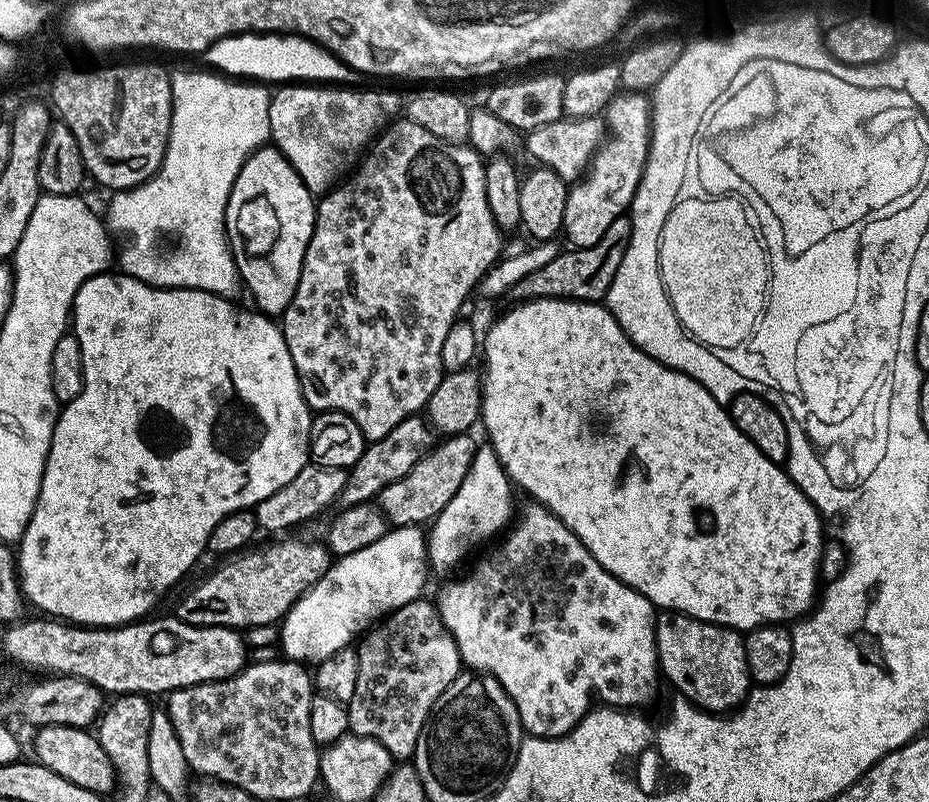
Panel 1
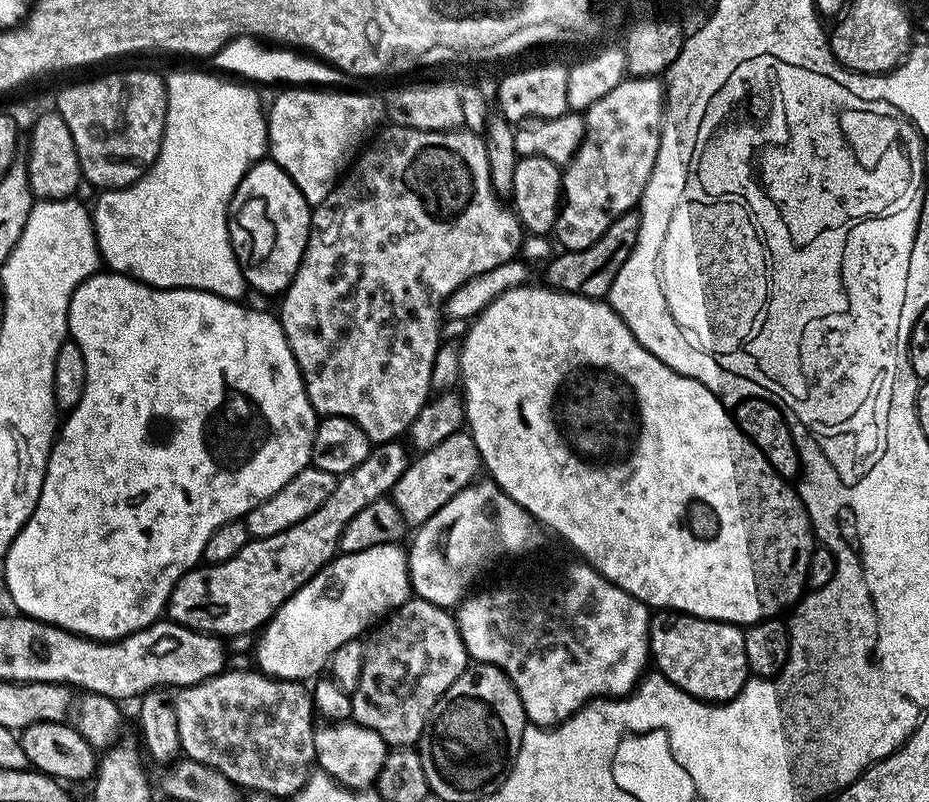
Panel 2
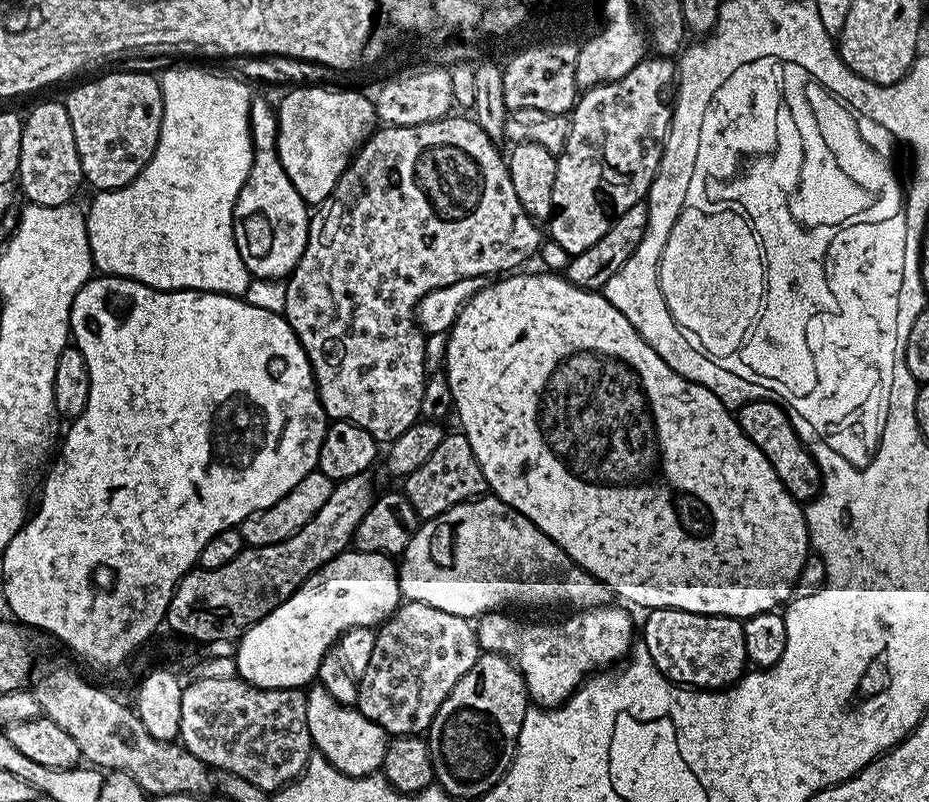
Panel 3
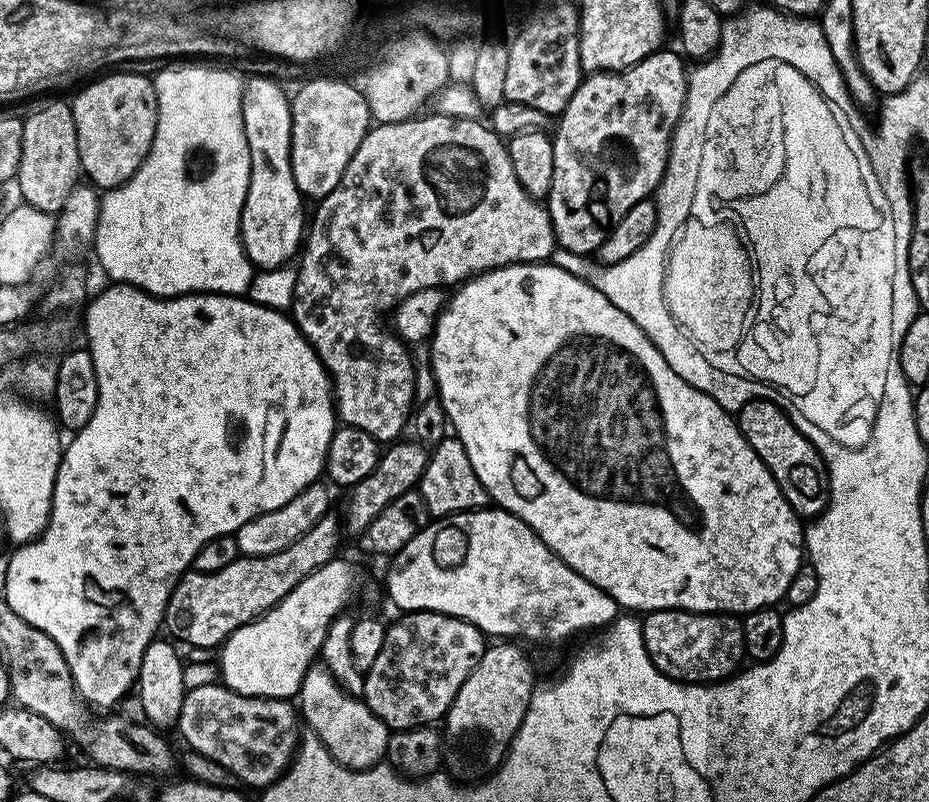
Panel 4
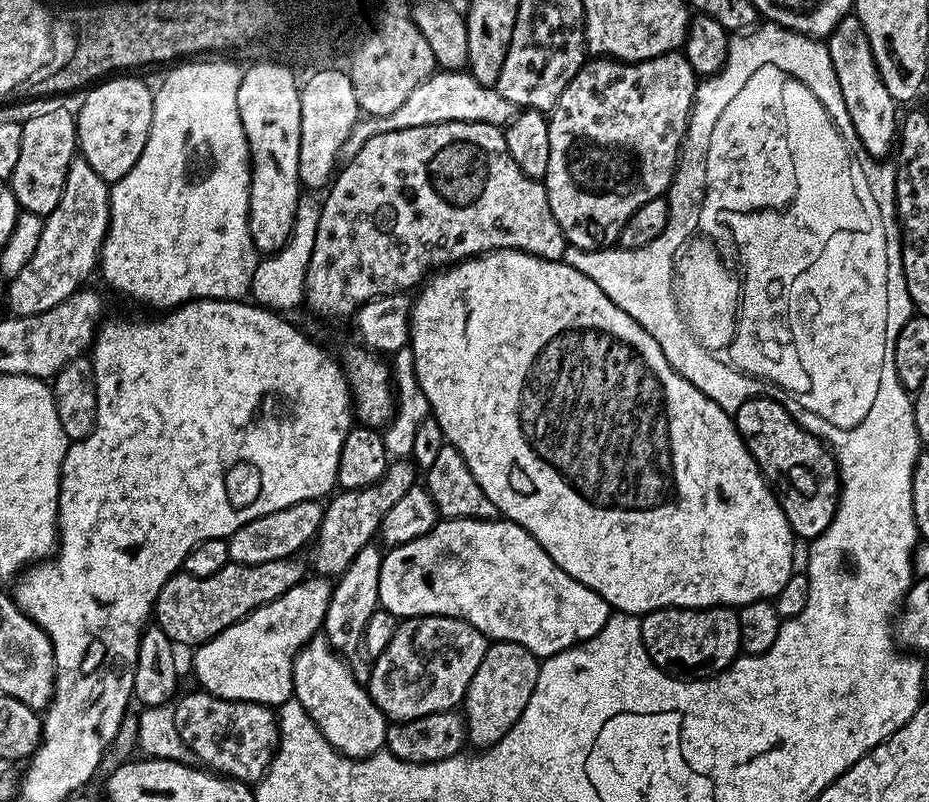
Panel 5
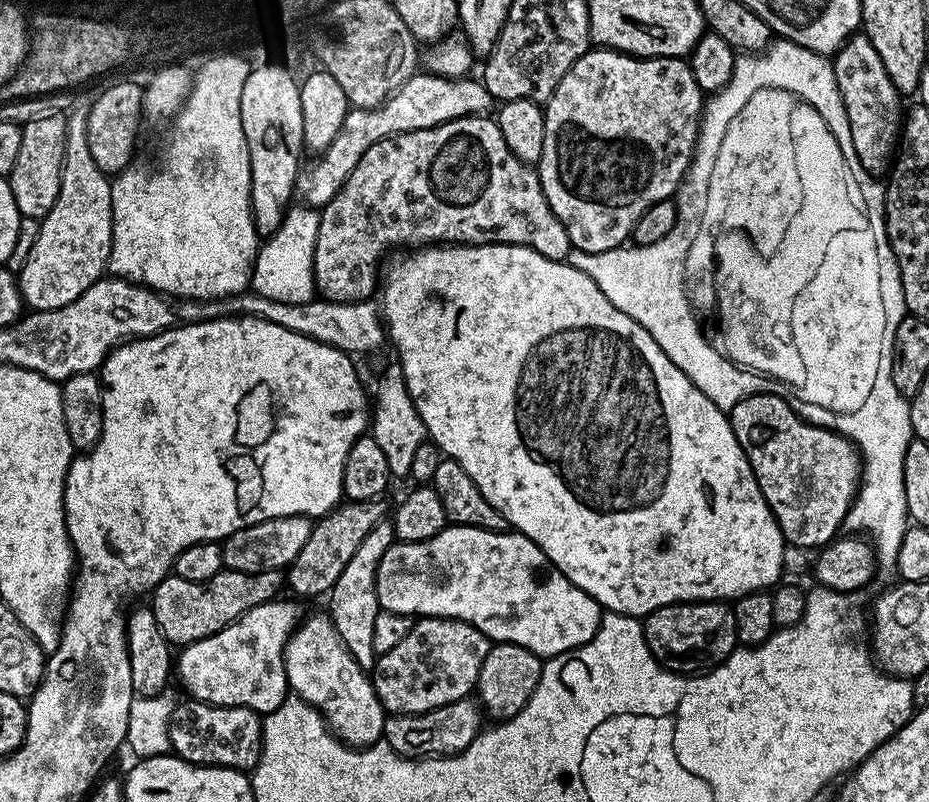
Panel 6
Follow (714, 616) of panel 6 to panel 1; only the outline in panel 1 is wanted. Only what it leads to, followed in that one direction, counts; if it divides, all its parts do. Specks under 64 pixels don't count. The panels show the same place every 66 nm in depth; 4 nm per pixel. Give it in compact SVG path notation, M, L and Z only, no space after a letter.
M664 610L656 618L656 653L660 659L660 670L665 681L669 680L677 688L681 697L687 698L703 708L705 712L728 714L741 707L748 699L752 675L746 666L744 636L735 628L726 628L723 624L711 624L705 620L696 620L684 612Z

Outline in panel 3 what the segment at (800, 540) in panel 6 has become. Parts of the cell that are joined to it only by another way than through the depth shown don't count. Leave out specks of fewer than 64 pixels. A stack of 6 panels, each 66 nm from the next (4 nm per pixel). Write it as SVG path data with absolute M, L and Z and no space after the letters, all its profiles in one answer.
M751 400L748 404L741 404L738 409L740 429L766 454L766 462L774 466L774 474L782 482L784 489L790 493L795 500L811 502L815 500L820 492L820 471L814 462L814 458L808 453L804 443L798 438L790 418L784 409L773 400Z

